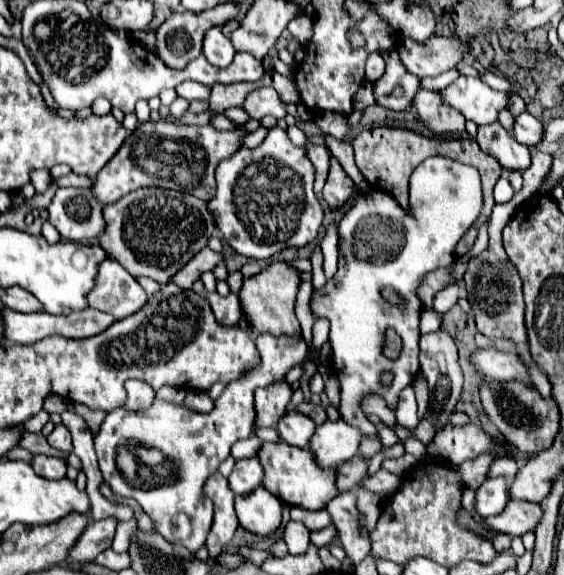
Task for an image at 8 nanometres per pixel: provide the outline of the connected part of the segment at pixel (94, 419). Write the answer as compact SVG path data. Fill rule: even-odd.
M79 406L79 408L81 408L81 412L79 412L79 414L87 420L89 428L91 428L93 432L97 432L97 430L99 430L99 426L101 426L101 422L103 422L103 418L105 418L107 414L105 414L105 412L99 412L99 410L93 410L93 412L91 412L87 406Z

